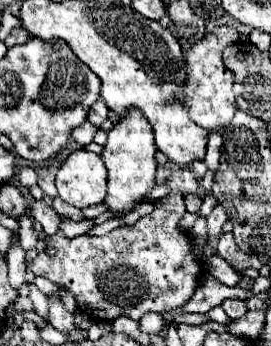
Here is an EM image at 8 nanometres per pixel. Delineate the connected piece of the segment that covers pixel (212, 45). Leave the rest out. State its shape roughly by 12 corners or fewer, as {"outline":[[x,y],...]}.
{"outline":[[233,26],[183,48],[185,90],[175,96],[205,130],[229,126],[237,104],[221,52]]}

